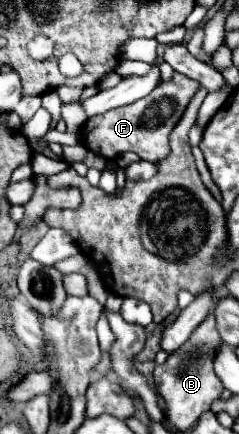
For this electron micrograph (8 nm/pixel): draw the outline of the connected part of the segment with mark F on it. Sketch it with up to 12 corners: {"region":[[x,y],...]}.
{"region":[[174,74],[146,98],[88,118],[84,146],[106,160],[160,162],[198,82]]}

